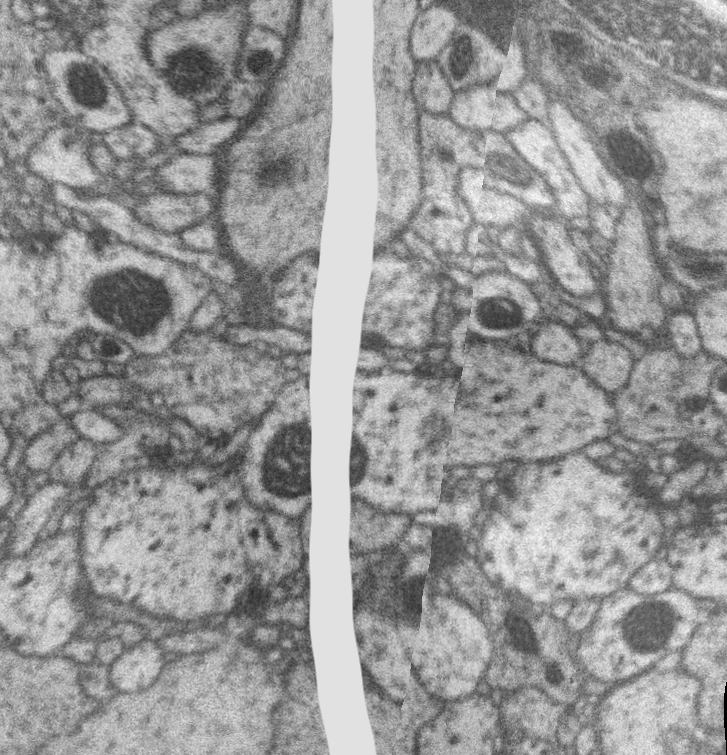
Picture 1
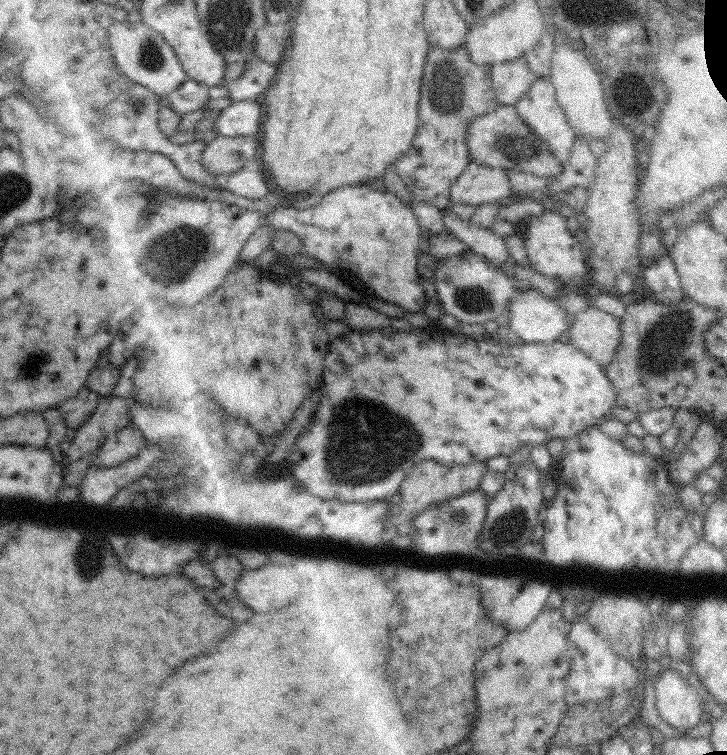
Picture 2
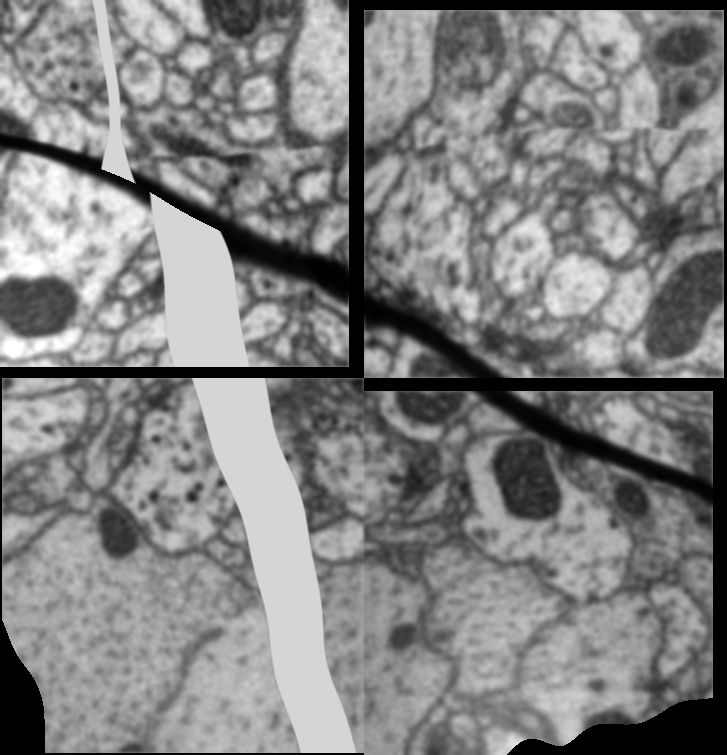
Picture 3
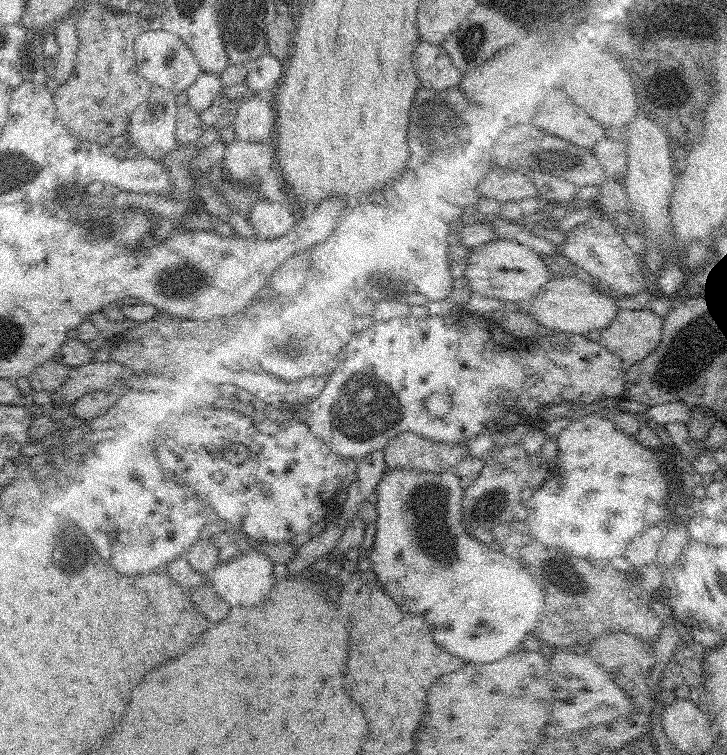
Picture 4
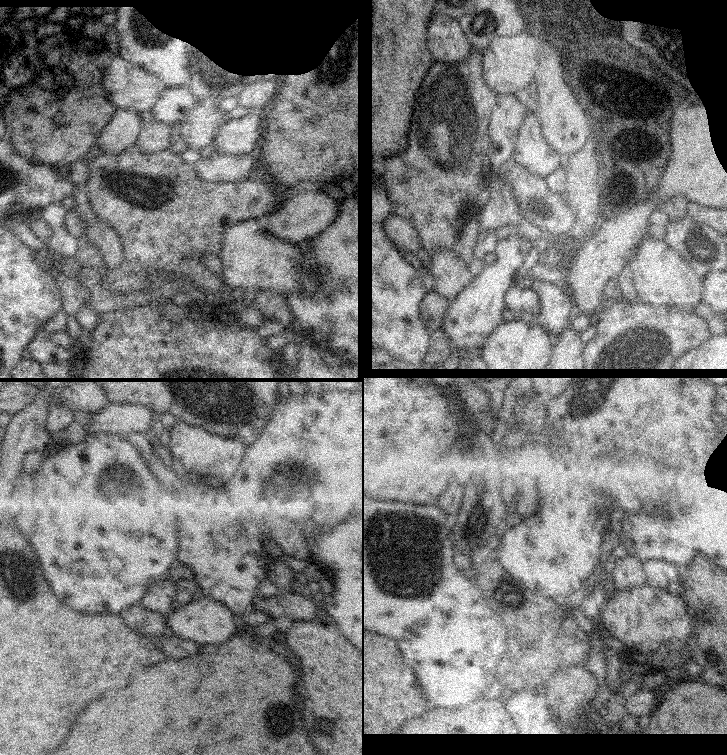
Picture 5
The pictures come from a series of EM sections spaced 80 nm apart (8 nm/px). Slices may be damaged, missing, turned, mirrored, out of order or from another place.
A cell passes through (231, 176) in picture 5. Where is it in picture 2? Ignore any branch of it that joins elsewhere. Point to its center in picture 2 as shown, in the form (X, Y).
(225, 156)

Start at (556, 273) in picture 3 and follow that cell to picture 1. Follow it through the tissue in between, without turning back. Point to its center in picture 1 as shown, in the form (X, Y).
(556, 344)

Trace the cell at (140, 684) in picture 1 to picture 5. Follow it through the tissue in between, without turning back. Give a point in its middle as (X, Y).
(207, 622)

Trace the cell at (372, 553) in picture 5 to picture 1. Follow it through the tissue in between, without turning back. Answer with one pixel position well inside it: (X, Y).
(452, 651)

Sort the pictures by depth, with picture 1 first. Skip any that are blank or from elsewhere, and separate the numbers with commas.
1, 2, 4, 3, 5

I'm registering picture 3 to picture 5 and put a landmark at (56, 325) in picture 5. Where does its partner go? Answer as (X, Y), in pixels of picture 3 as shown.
(143, 248)

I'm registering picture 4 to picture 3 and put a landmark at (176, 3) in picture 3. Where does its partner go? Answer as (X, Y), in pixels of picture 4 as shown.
(191, 33)

